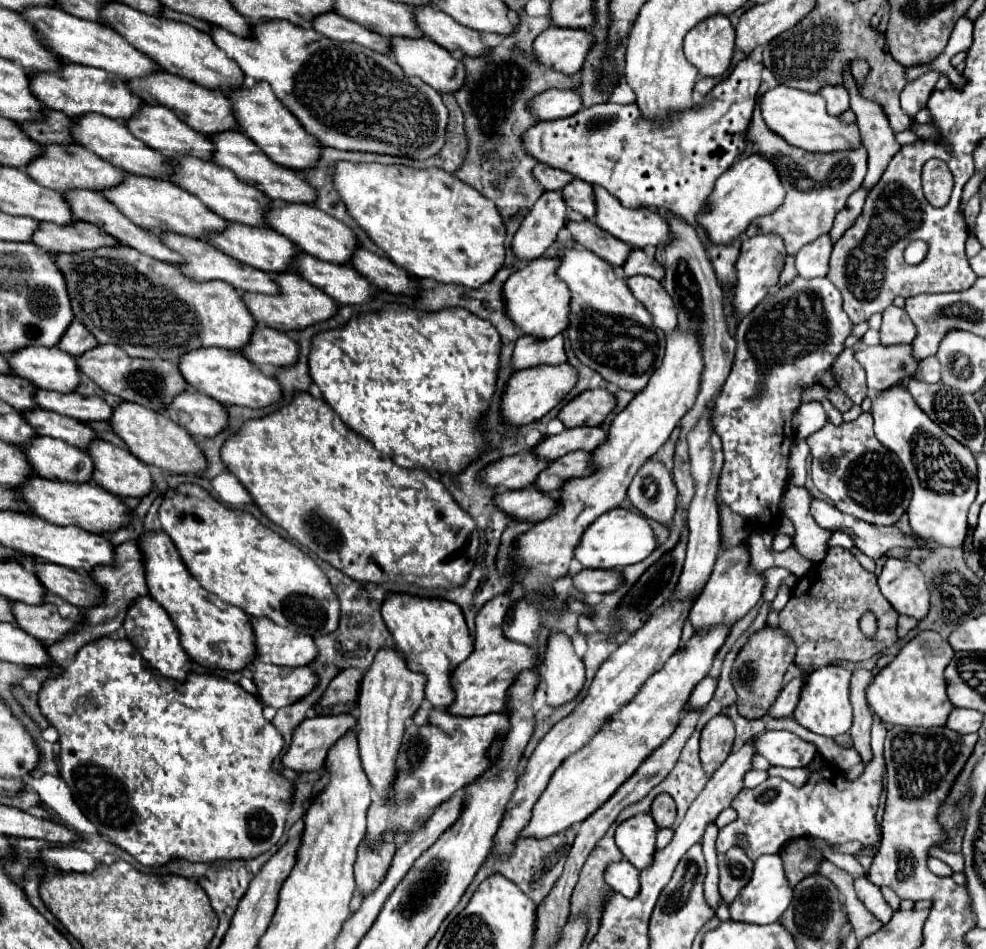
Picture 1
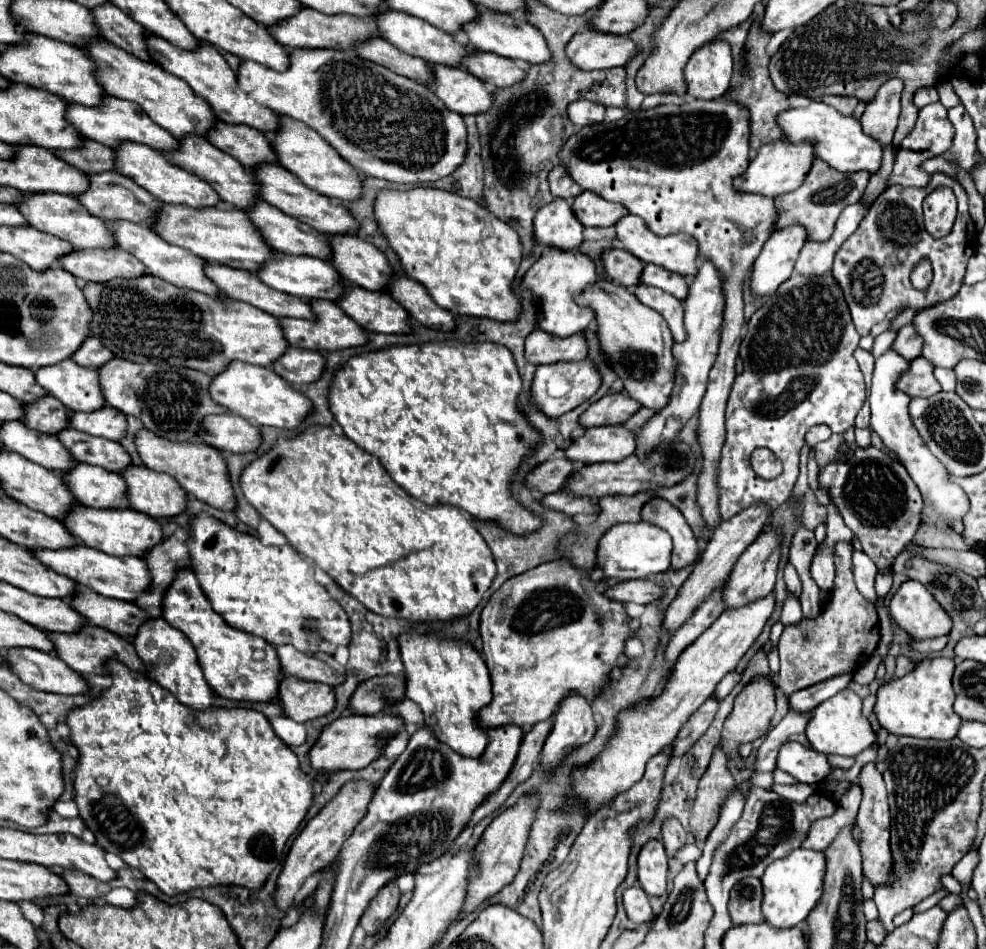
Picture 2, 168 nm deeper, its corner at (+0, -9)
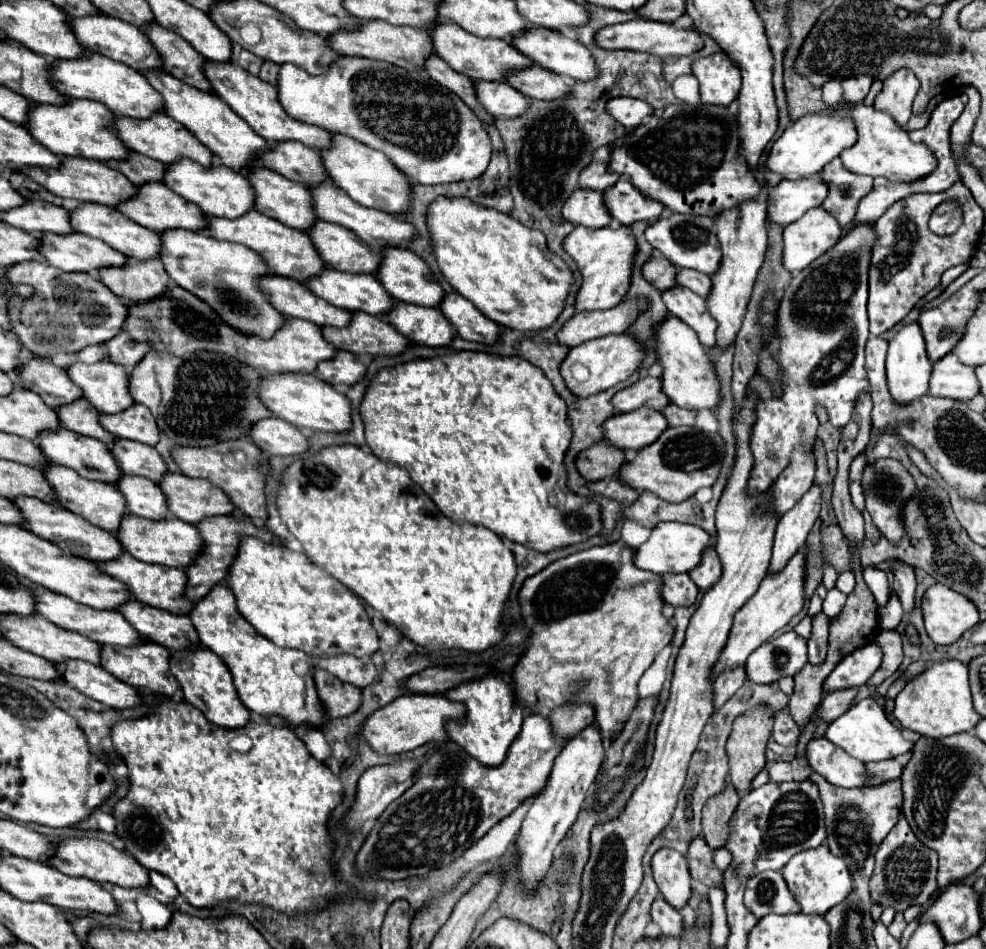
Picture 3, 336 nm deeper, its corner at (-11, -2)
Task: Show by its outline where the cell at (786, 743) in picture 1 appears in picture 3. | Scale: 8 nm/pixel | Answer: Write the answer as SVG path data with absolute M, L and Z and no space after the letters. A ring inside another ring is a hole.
M815 738L809 742L807 760L815 772L823 774L839 788L863 788L871 780L863 762L847 756L847 752L831 744L827 738Z

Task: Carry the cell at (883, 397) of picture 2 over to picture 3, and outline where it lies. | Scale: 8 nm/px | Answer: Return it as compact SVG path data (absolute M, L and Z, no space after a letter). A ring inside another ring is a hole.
M913 320L911 324L901 326L899 332L889 340L889 350L887 350L887 382L893 398L899 404L905 404L927 394L931 370L933 370L933 364L925 352L925 340L923 340L919 322Z

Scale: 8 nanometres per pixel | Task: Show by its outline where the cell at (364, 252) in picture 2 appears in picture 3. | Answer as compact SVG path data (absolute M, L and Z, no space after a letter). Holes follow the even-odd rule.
M385 248L385 258L381 262L381 268L377 270L377 278L399 302L409 302L417 306L439 306L439 300L443 300L445 296L441 284L433 278L427 262L407 248Z

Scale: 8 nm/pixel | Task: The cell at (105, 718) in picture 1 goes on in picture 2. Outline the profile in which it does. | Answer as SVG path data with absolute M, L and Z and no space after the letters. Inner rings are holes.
M120 661L108 663L108 677L112 685L104 689L94 701L74 707L66 715L66 725L70 729L70 741L78 749L78 761L74 767L74 801L78 805L80 817L86 827L96 835L96 843L114 855L118 855L126 865L138 869L146 879L154 881L166 895L176 895L182 891L190 891L196 887L210 887L210 885L244 885L248 889L258 889L266 881L266 877L278 867L284 845L288 837L298 829L306 811L312 805L312 785L310 779L300 771L298 757L292 753L290 747L274 733L268 719L246 707L212 707L212 711L188 711L174 695L168 695L158 683L154 683L148 675L128 669Z

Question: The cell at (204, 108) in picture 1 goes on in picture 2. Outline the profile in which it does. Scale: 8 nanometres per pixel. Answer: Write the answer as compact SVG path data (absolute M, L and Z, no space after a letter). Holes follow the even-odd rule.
M216 119L216 131L208 131L208 141L220 151L238 159L246 169L254 167L256 163L276 161L266 135L248 125L224 123L222 119Z

